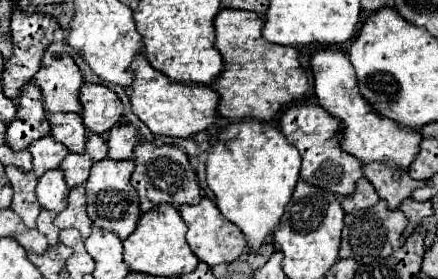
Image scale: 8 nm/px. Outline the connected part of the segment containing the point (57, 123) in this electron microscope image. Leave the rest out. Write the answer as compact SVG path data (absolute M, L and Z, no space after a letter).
M49 114L47 116L51 128L51 136L57 142L63 142L71 152L83 154L87 142L87 128L79 114Z

